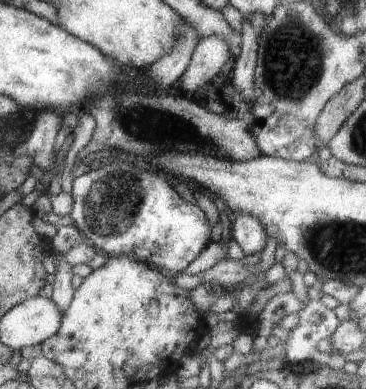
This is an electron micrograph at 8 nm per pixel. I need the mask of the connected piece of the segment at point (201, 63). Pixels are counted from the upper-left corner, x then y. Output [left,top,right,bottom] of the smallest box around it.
[180,36,232,92]

